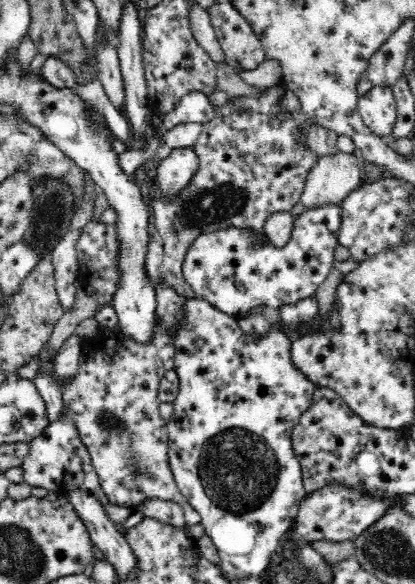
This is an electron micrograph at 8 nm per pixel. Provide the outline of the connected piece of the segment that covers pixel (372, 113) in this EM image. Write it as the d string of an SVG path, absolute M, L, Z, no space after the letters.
M374 86L369 93L360 96L358 110L375 135L383 139L391 137L397 123L397 104L391 87Z

